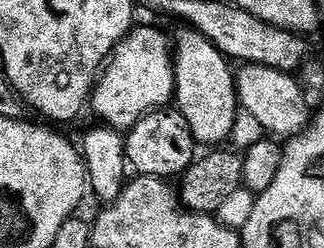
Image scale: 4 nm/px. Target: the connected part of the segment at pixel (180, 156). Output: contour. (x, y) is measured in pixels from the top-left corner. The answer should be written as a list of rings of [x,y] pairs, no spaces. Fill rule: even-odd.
[[[157,109],[148,114],[131,127],[126,135],[125,153],[127,166],[137,176],[149,175],[155,179],[175,180],[183,176],[191,163],[198,158],[198,144],[190,133],[190,125],[186,125],[186,117],[175,109]]]

